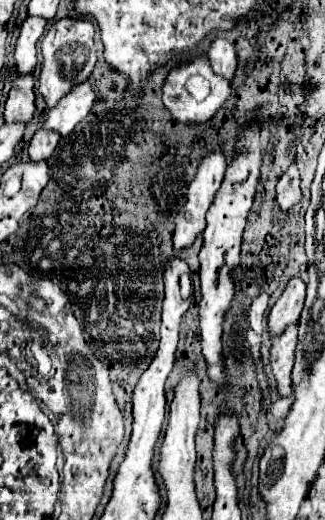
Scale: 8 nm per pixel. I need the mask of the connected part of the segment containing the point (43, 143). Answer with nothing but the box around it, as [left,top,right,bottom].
[29,129,57,161]

